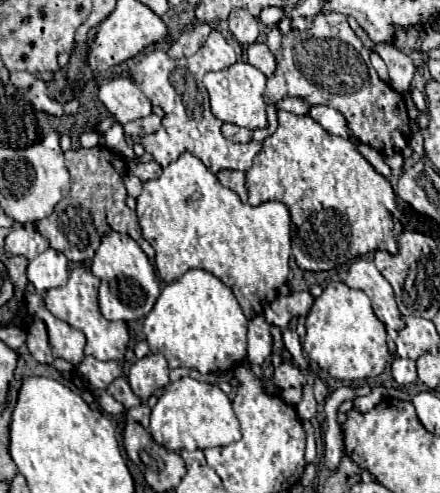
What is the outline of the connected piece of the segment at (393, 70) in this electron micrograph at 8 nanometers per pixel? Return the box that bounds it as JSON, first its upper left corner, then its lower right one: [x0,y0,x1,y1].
[375,43,415,91]

